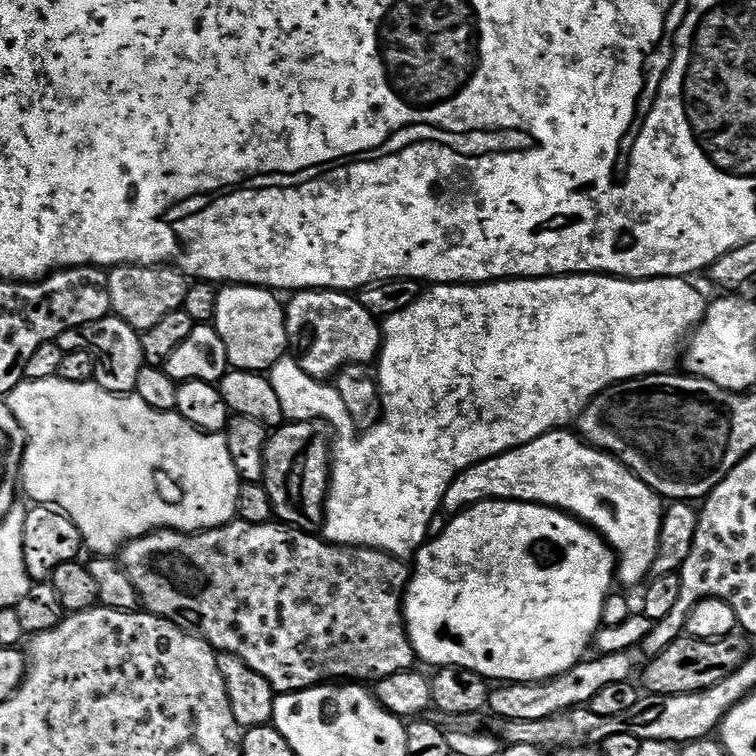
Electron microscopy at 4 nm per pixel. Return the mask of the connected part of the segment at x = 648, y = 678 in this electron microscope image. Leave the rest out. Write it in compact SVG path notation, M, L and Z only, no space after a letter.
M687 634L679 636L662 654L647 661L644 684L648 688L645 689L694 692L697 688L709 688L722 682L722 678L741 668L750 655L748 640L740 635L744 634L723 636L721 640L699 640Z

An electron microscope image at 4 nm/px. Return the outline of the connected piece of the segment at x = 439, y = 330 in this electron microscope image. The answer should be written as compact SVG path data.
M581 272L575 276L537 276L535 278L513 278L510 280L493 280L482 284L433 284L425 287L420 295L415 300L411 300L404 308L399 308L396 312L389 316L383 317L382 320L382 339L380 342L380 354L378 363L374 368L374 379L379 385L381 406L383 408L383 415L376 423L372 424L367 430L358 431L358 425L352 420L350 411L346 410L346 403L342 402L342 397L331 383L316 380L310 374L306 374L306 370L302 370L300 361L293 358L291 355L285 354L274 367L267 373L268 380L274 386L274 394L278 394L278 402L282 402L282 410L285 417L292 420L323 420L328 425L329 429L334 430L334 443L330 453L330 479L328 481L328 501L324 503L324 523L322 525L323 539L330 544L345 544L351 548L376 548L379 552L388 552L391 556L398 556L401 558L408 558L419 549L420 545L429 539L430 531L428 527L432 524L432 519L436 516L436 511L441 511L444 495L450 486L450 482L462 470L466 470L470 466L474 466L478 462L482 462L486 458L494 458L503 452L514 450L518 446L522 446L526 442L534 442L534 438L538 438L547 432L555 432L563 429L571 422L579 421L580 412L587 404L592 401L600 392L605 392L611 384L621 384L624 380L637 380L639 376L655 376L657 372L666 372L677 367L678 361L682 356L682 349L685 347L686 341L695 332L701 320L704 319L704 311L708 309L709 301L704 300L704 296L698 289L692 285L693 281L688 278L681 278L678 276L663 276L662 278L650 278L649 280L625 280L623 276L606 276L603 274L593 274L590 272Z

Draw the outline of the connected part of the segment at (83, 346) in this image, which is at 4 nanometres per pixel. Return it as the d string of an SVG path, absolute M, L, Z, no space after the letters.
M114 314L103 316L98 322L90 322L86 326L78 326L66 330L55 340L64 353L85 352L90 354L94 362L95 383L102 385L107 392L132 394L136 391L138 370L146 365L142 354L140 333L126 322L122 322Z

